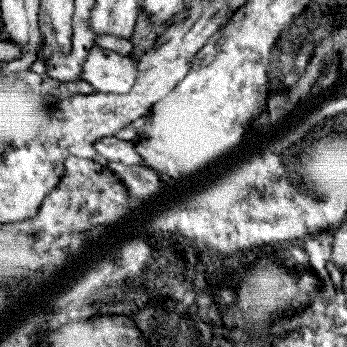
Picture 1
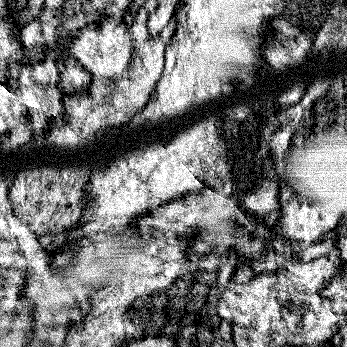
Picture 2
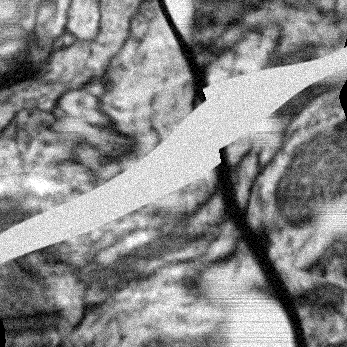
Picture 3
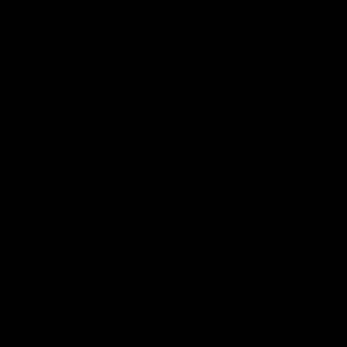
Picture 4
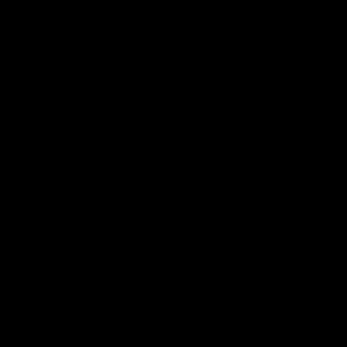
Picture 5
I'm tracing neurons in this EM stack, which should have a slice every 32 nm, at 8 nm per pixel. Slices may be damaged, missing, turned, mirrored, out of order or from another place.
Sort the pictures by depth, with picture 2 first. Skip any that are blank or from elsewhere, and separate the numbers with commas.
2, 3, 1

